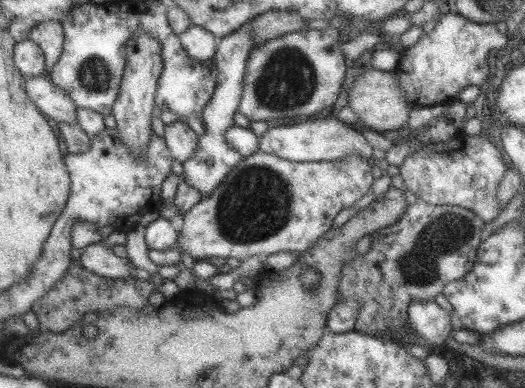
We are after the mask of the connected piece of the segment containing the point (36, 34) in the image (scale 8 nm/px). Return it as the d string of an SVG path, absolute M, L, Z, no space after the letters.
M58 20L40 22L30 33L29 39L43 50L48 70L57 63L63 53L64 36L64 28Z

